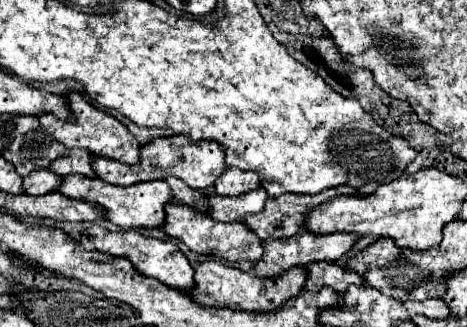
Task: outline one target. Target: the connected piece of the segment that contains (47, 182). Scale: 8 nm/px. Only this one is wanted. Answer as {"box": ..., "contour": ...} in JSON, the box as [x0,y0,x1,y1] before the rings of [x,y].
{"box":[23,170,61,196],"contour":[[[37,170],[33,174],[23,176],[23,190],[25,194],[33,194],[33,196],[41,196],[41,194],[49,194],[53,190],[57,190],[61,178],[57,174],[53,174],[51,170]]]}

